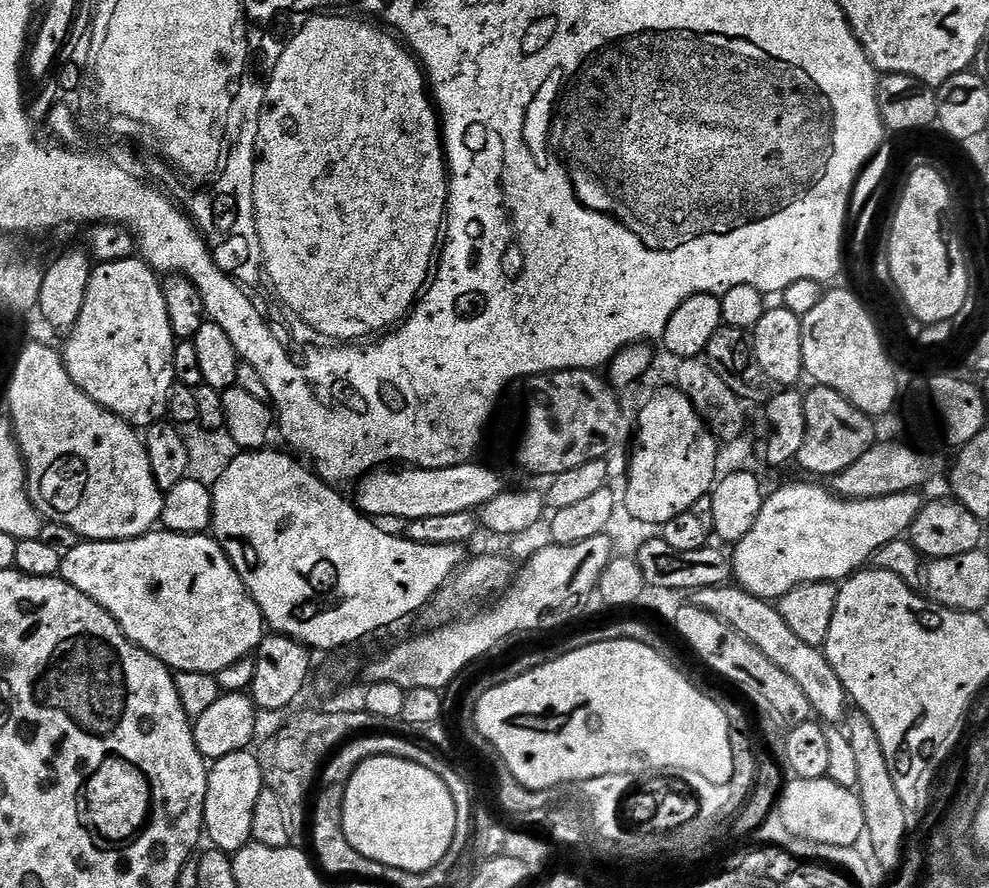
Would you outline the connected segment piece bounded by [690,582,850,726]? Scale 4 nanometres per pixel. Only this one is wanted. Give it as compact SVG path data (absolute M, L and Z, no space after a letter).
M732 582L709 588L697 588L691 593L690 600L696 607L714 614L720 620L725 620L733 630L742 634L742 638L746 638L746 642L750 642L750 646L762 650L762 654L766 654L766 658L770 658L770 662L774 662L774 666L778 666L782 674L790 674L790 678L798 682L802 694L810 698L813 713L825 725L839 725L847 717L850 711L850 697L838 674L834 674L834 666L830 666L828 657L821 649L806 646L802 638L797 638L792 633L775 603L751 596L749 592L744 592Z

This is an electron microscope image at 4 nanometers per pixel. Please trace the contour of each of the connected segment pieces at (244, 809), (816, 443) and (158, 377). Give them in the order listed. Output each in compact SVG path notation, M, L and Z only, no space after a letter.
M251 751L226 754L226 758L215 761L208 770L206 802L204 803L204 832L213 849L229 854L242 851L252 840L254 826L254 805L258 794L266 787L260 769L259 755Z
M819 386L813 387L813 392L810 391L805 395L804 405L806 406L806 438L802 442L802 450L798 450L796 455L795 463L797 465L801 464L808 472L813 472L816 476L825 476L825 478L831 478L838 475L842 470L846 470L846 466L854 466L854 462L858 462L858 458L862 458L862 454L866 454L866 450L870 450L872 445L877 443L878 436L876 436L876 428L874 425L873 417L868 416L864 412L860 412L856 409L854 405L850 403L846 398L842 398L842 394L838 394L834 390L829 388L822 388Z
M133 258L131 260L119 260L118 262L106 262L105 264L96 264L92 269L92 277L86 286L86 302L82 302L82 314L78 314L78 322L73 326L72 331L67 333L68 340L62 347L64 365L70 374L72 381L84 391L98 406L113 412L118 418L122 418L126 423L135 426L137 429L146 430L151 424L159 424L168 416L168 399L174 385L172 375L172 359L174 350L177 346L177 338L170 330L170 318L166 314L166 298L162 280L143 258Z

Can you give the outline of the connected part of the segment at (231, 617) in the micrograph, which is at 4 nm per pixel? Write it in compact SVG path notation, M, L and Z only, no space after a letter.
M153 530L133 540L84 540L83 542L77 542L73 548L67 549L61 555L58 576L59 579L64 580L70 586L82 590L82 594L86 594L86 598L98 602L98 606L105 608L115 618L130 643L136 644L142 650L149 652L154 658L158 658L173 673L208 672L215 674L226 670L226 666L234 666L234 662L249 659L259 648L266 635L264 615L258 606L258 602L254 602L254 598L248 592L248 587L242 582L238 570L234 570L230 558L222 550L222 546L208 534L184 536L181 532Z

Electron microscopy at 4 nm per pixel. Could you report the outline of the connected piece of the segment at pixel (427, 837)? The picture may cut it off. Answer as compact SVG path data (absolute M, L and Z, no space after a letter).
M370 758L343 785L342 826L350 846L382 866L425 872L450 850L456 829L456 803L434 770L402 758Z

